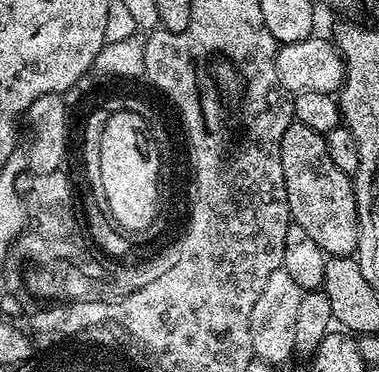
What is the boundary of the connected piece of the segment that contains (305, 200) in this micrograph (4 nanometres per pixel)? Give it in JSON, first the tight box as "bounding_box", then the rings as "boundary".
{"bounding_box":[280,120,360,258],"boundary":[[[294,120],[286,128],[286,132],[282,132],[280,159],[282,160],[282,176],[284,177],[291,221],[295,225],[301,226],[318,243],[318,248],[324,250],[325,255],[334,258],[347,258],[355,255],[360,225],[358,224],[354,182],[350,175],[342,172],[342,168],[337,168],[334,165],[334,160],[330,160],[330,152],[326,152],[324,135]]]}

